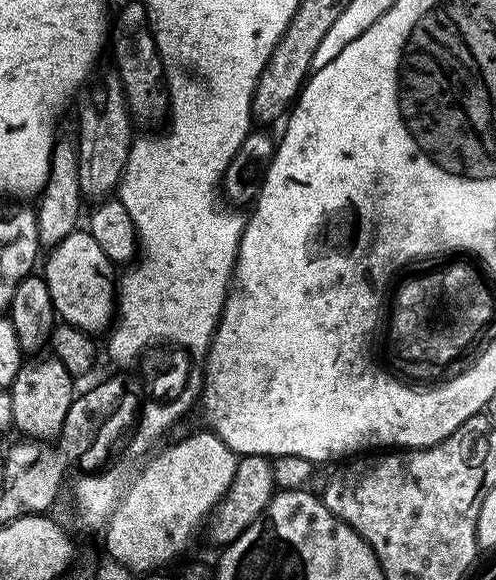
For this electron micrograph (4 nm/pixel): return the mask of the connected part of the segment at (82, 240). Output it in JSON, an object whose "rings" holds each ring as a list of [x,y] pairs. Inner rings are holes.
{"rings":[[[78,229],[63,237],[63,241],[52,244],[50,251],[53,252],[45,263],[43,278],[47,281],[47,289],[51,289],[54,312],[60,318],[62,315],[68,326],[86,333],[108,328],[115,315],[115,264],[103,249],[99,249],[99,241],[95,241],[88,230]]]}

